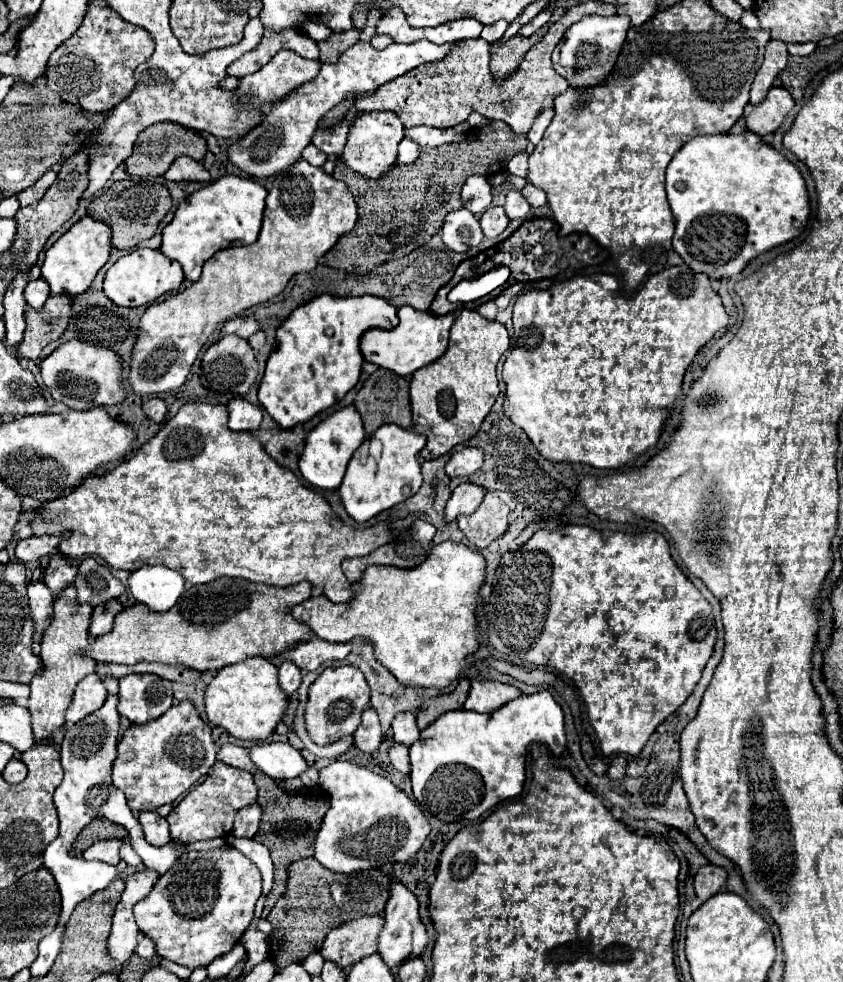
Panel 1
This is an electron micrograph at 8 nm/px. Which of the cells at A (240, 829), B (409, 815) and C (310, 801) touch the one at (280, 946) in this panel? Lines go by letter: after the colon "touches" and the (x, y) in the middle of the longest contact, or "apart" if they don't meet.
A: apart
B: touches (341, 872)
C: touches (287, 881)

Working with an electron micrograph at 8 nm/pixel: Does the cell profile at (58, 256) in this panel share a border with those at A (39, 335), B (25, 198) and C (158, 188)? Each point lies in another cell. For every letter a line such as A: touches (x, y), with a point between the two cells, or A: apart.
A: touches (62, 293)
B: apart
C: touches (103, 223)

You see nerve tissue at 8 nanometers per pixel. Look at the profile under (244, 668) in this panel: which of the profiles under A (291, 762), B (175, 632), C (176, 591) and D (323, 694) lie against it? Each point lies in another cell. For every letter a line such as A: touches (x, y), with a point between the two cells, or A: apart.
A: touches (257, 740)
B: touches (242, 661)
C: apart
D: apart

